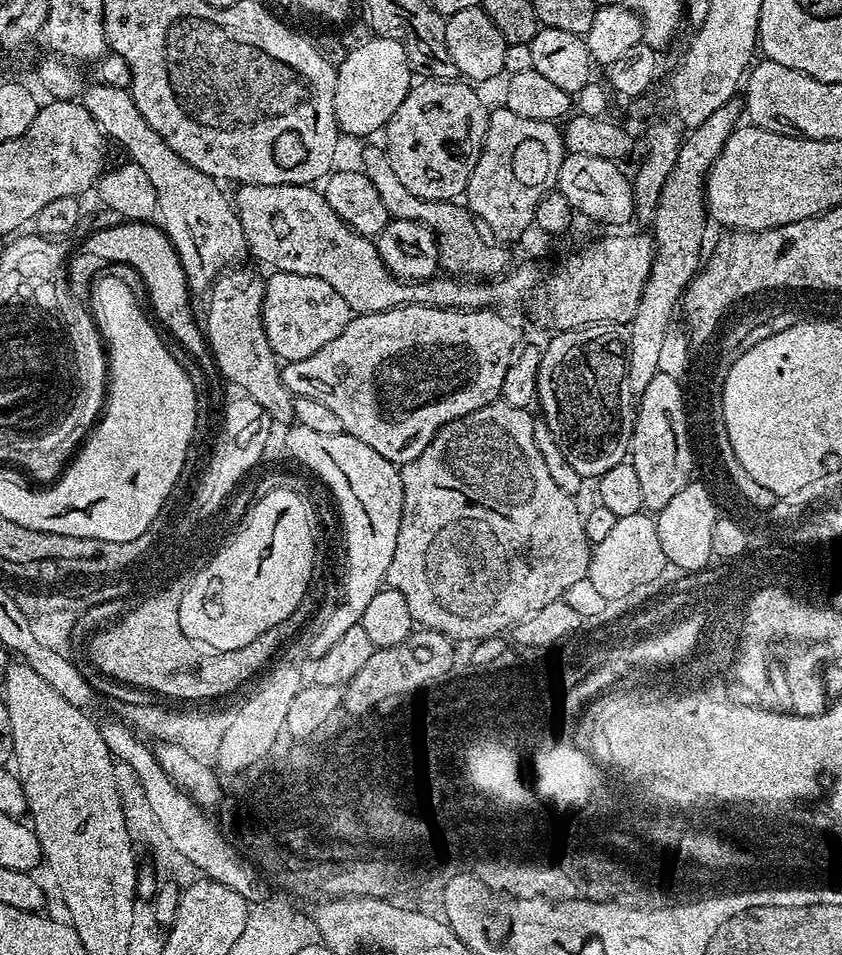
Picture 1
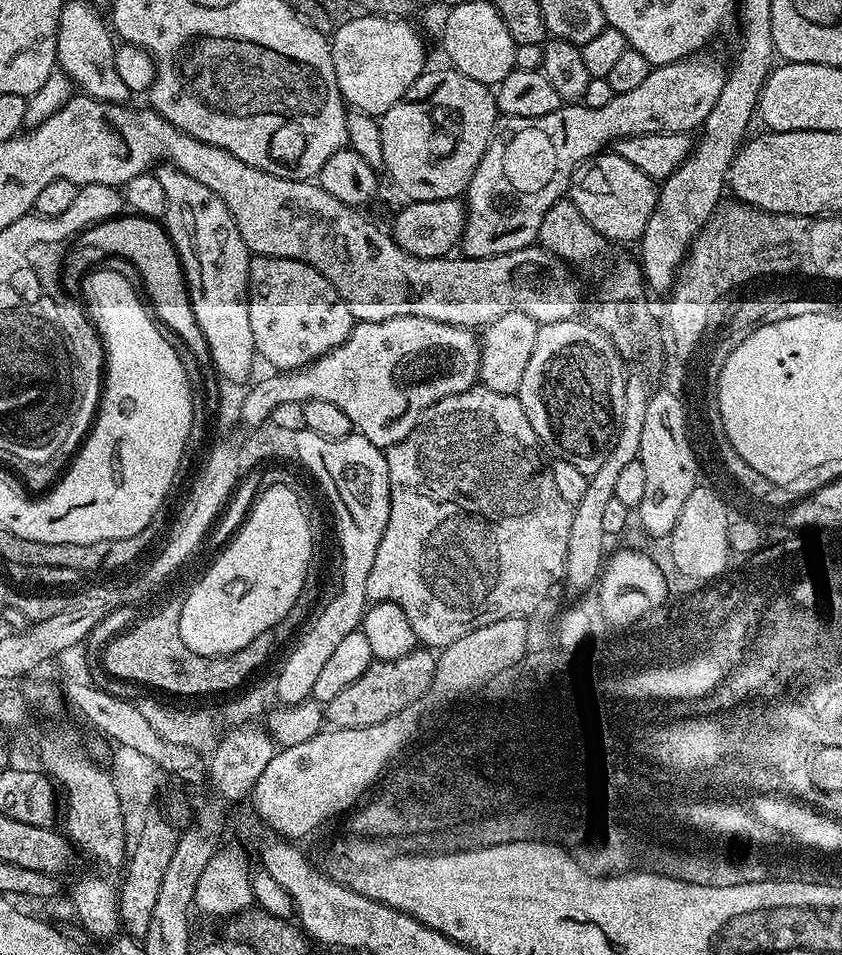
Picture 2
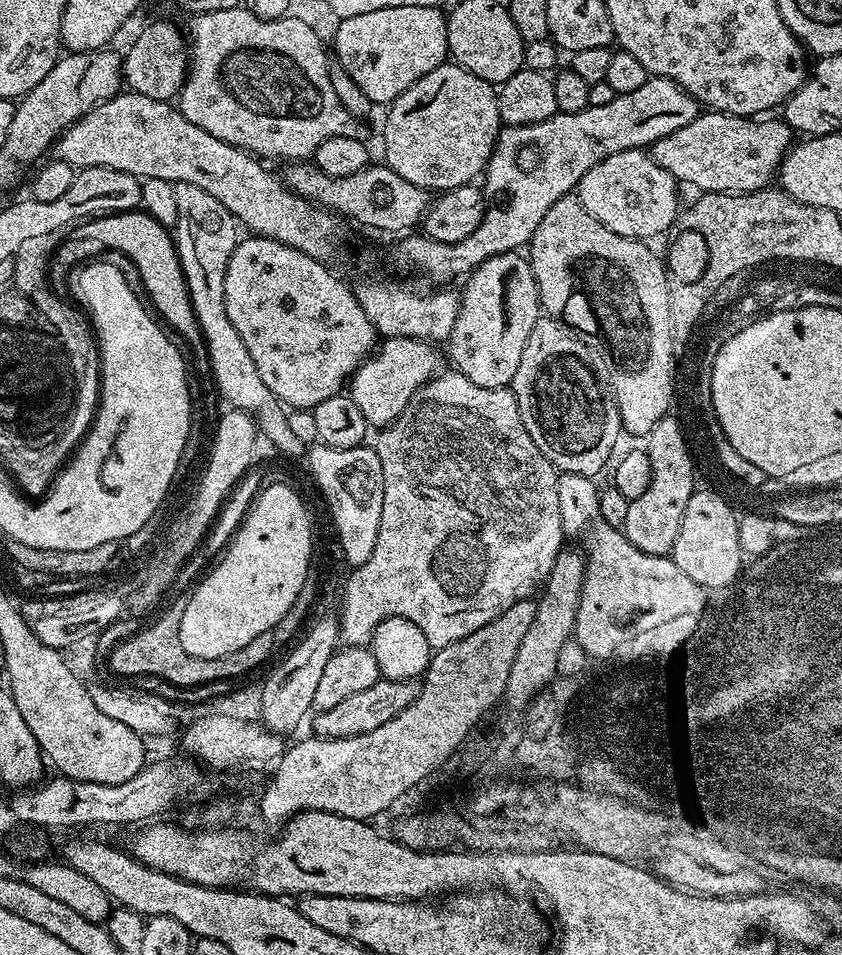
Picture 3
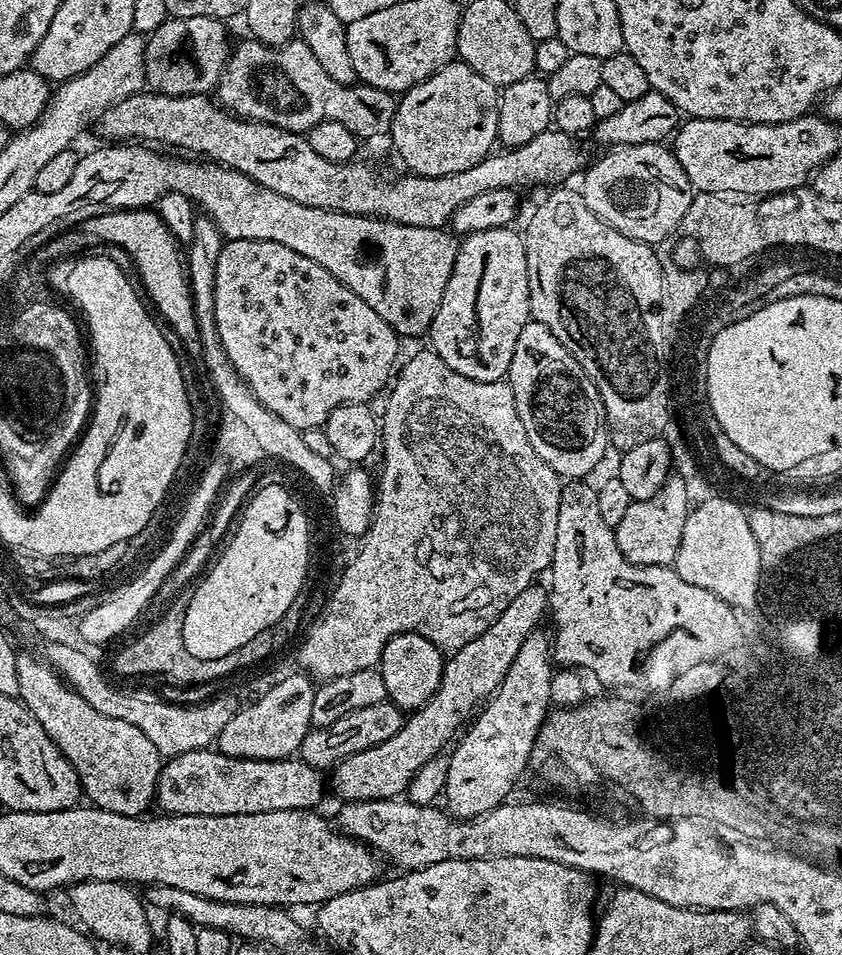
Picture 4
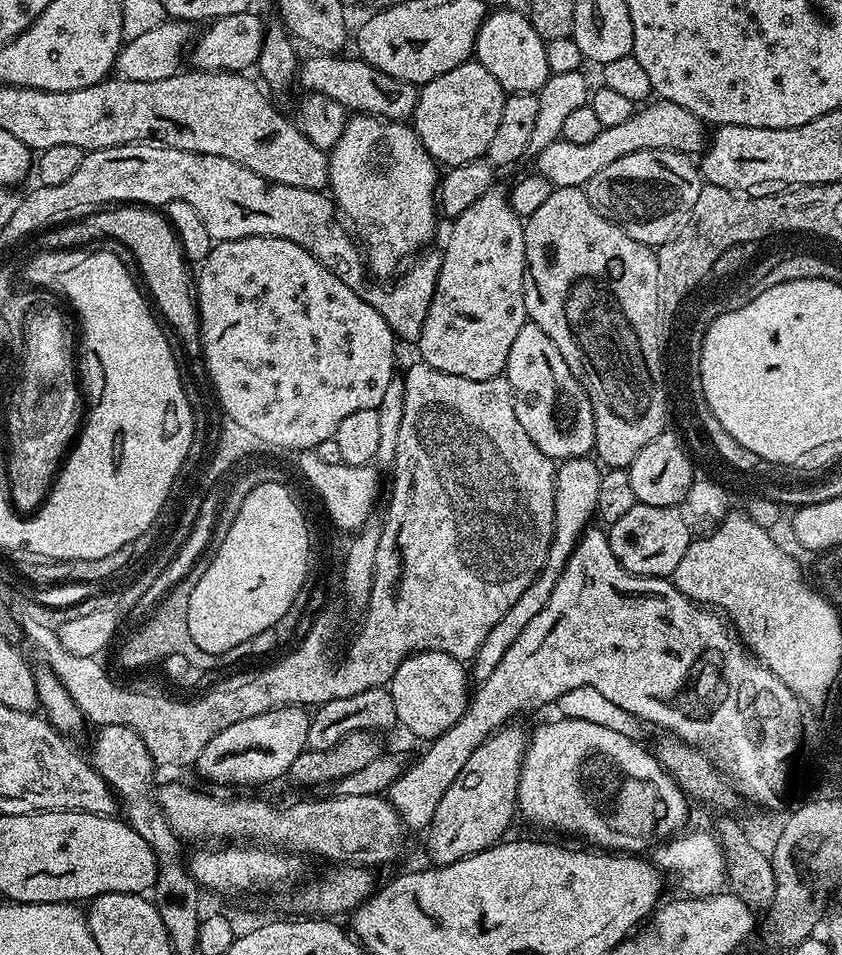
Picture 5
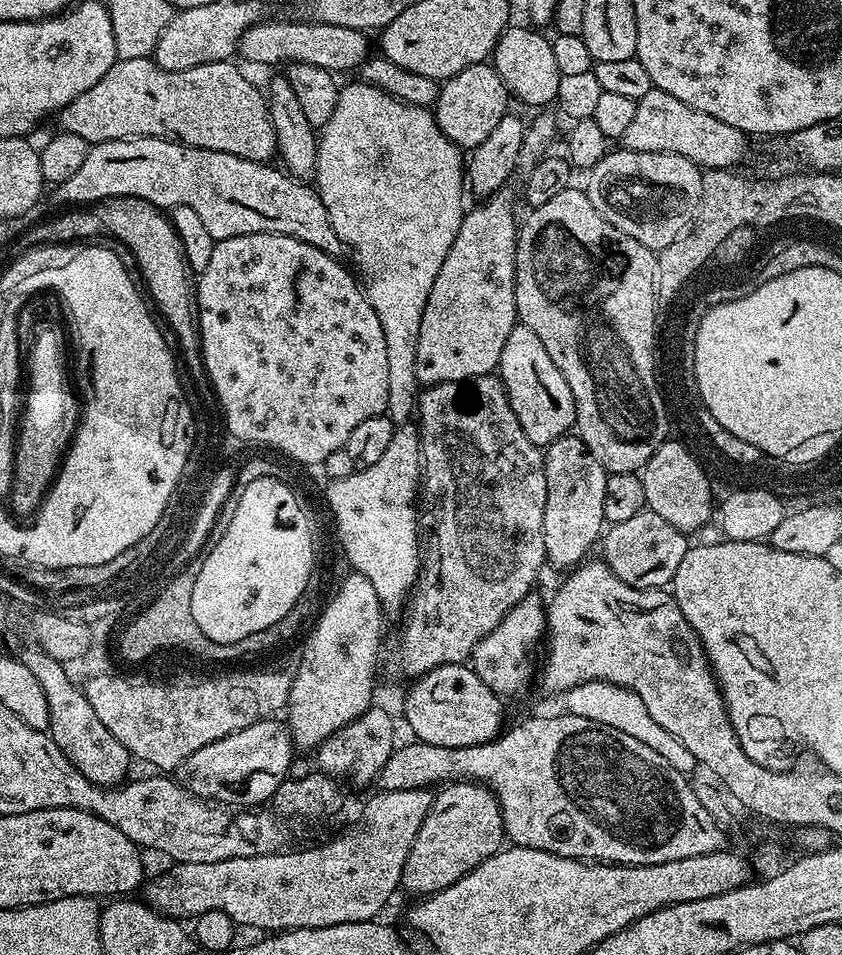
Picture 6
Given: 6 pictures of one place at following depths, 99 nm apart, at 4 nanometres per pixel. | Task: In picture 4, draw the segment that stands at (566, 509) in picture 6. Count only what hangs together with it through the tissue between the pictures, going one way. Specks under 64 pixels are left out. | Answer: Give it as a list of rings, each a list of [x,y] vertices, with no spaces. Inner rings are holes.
[[[533,582],[526,590],[522,590],[514,598],[514,601],[506,606],[506,610],[498,616],[490,627],[487,627],[478,638],[468,642],[462,650],[453,653],[445,661],[439,690],[435,692],[423,707],[417,709],[405,719],[404,726],[398,734],[394,734],[392,738],[387,739],[386,742],[379,743],[378,746],[372,747],[370,750],[355,752],[354,755],[346,757],[346,759],[341,760],[336,765],[332,775],[334,775],[334,786],[342,796],[340,798],[345,801],[382,800],[395,799],[403,795],[411,784],[413,777],[416,776],[416,772],[426,762],[439,755],[448,742],[450,744],[457,737],[459,731],[467,725],[467,722],[473,717],[477,709],[500,687],[507,670],[510,668],[510,663],[514,662],[514,657],[522,648],[523,642],[529,637],[529,634],[537,631],[537,628],[541,625],[539,623],[543,616],[545,619],[549,608],[550,592],[545,585],[543,587],[540,585],[540,582]]]

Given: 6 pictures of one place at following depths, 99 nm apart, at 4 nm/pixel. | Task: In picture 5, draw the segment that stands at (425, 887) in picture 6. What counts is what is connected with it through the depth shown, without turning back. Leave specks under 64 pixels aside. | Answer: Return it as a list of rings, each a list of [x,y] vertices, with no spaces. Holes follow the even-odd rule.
[[[505,726],[497,730],[470,758],[466,758],[466,766],[450,782],[450,790],[442,794],[442,802],[438,802],[438,810],[434,810],[434,818],[428,824],[426,837],[428,836],[428,856],[433,865],[453,864],[467,856],[473,856],[492,848],[495,844],[505,839],[508,827],[512,819],[517,819],[518,809],[516,807],[516,791],[520,781],[520,764],[524,760],[524,752],[528,748],[528,736],[520,728]]]

